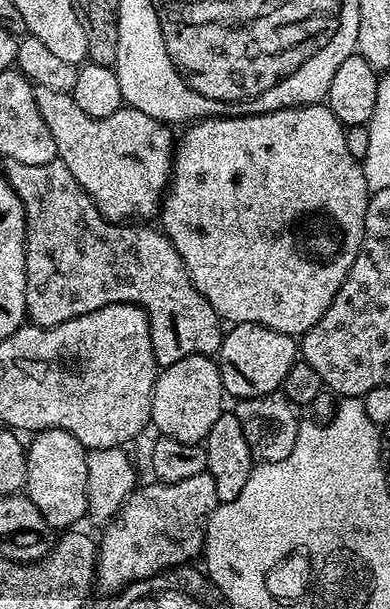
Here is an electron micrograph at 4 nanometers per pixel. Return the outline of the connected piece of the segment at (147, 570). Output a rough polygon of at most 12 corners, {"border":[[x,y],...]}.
{"border":[[210,473],[135,488],[97,538],[115,589],[201,554]]}

